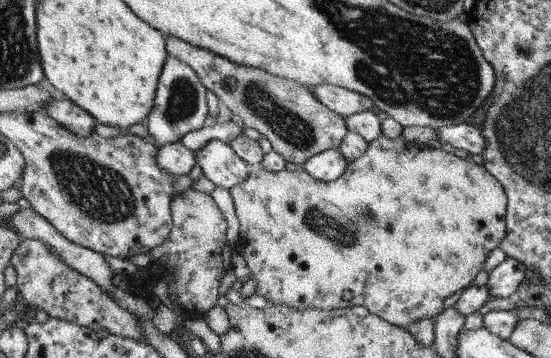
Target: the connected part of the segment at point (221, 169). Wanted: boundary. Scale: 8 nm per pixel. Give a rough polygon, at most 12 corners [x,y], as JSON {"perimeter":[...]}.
{"perimeter":[[218,139],[195,155],[204,177],[219,188],[240,185],[251,170]]}

